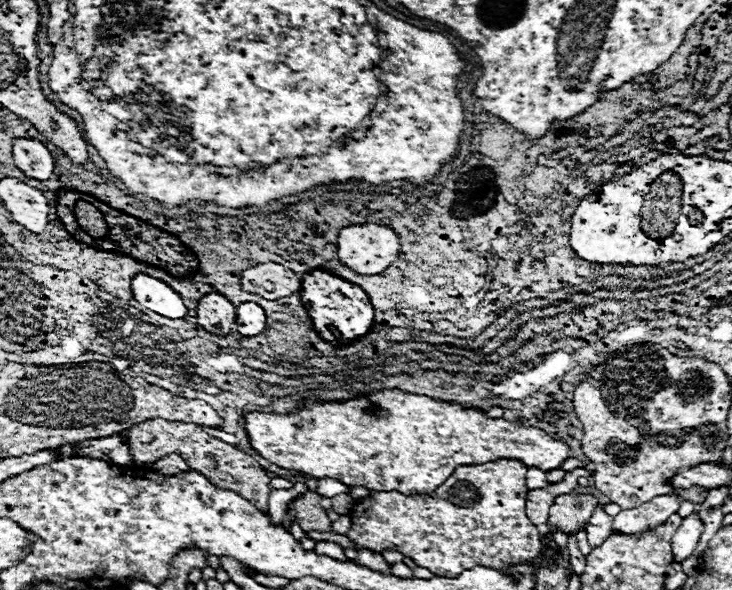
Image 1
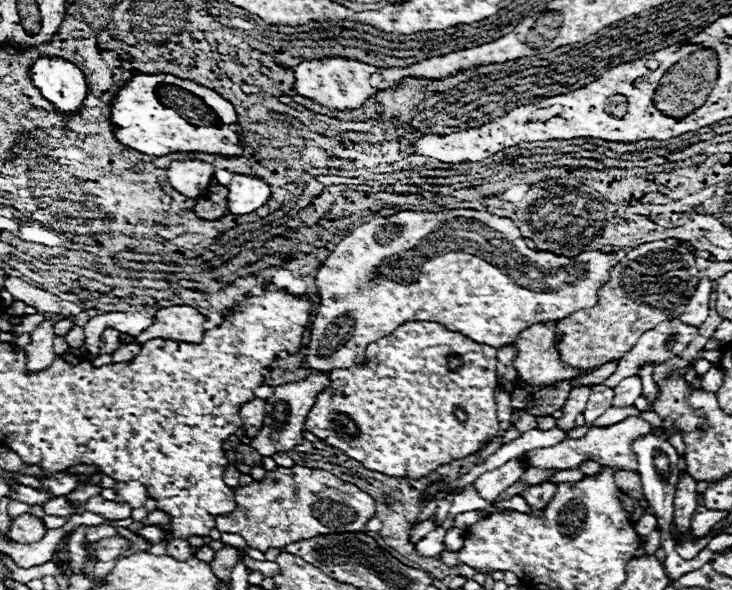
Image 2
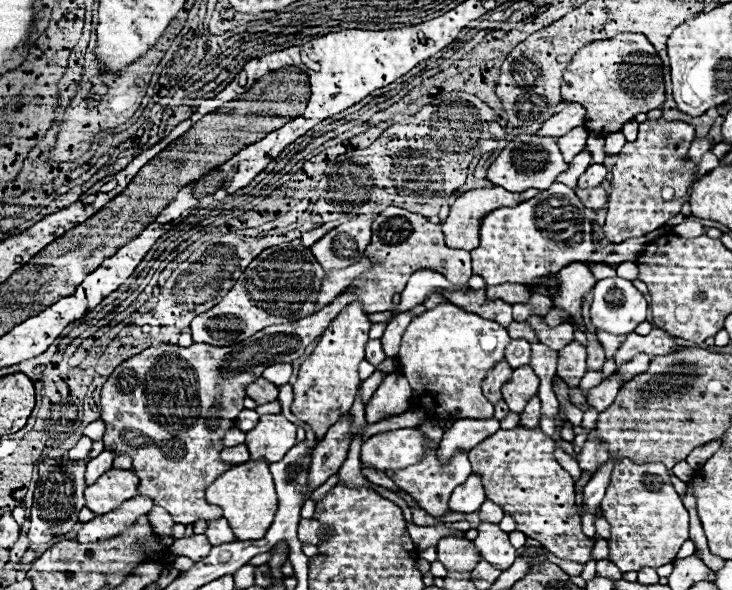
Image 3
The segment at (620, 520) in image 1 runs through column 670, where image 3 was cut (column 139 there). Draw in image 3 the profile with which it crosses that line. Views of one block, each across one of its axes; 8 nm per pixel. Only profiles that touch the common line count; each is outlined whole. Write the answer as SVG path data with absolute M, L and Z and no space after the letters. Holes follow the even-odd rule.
M134 496L126 500L118 510L106 512L102 516L96 516L94 520L86 522L78 532L78 542L98 542L110 536L120 534L122 530L130 528L138 516L144 516L152 510L152 502L146 496Z

